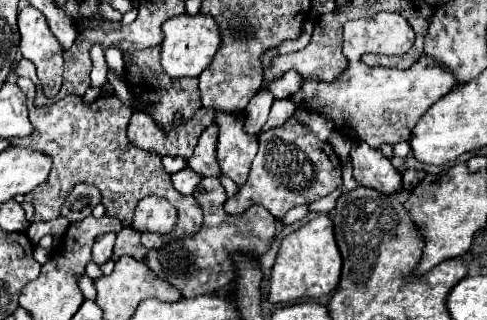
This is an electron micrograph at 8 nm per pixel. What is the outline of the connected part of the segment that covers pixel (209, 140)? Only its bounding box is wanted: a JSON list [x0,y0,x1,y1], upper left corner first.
[187,125,222,178]

